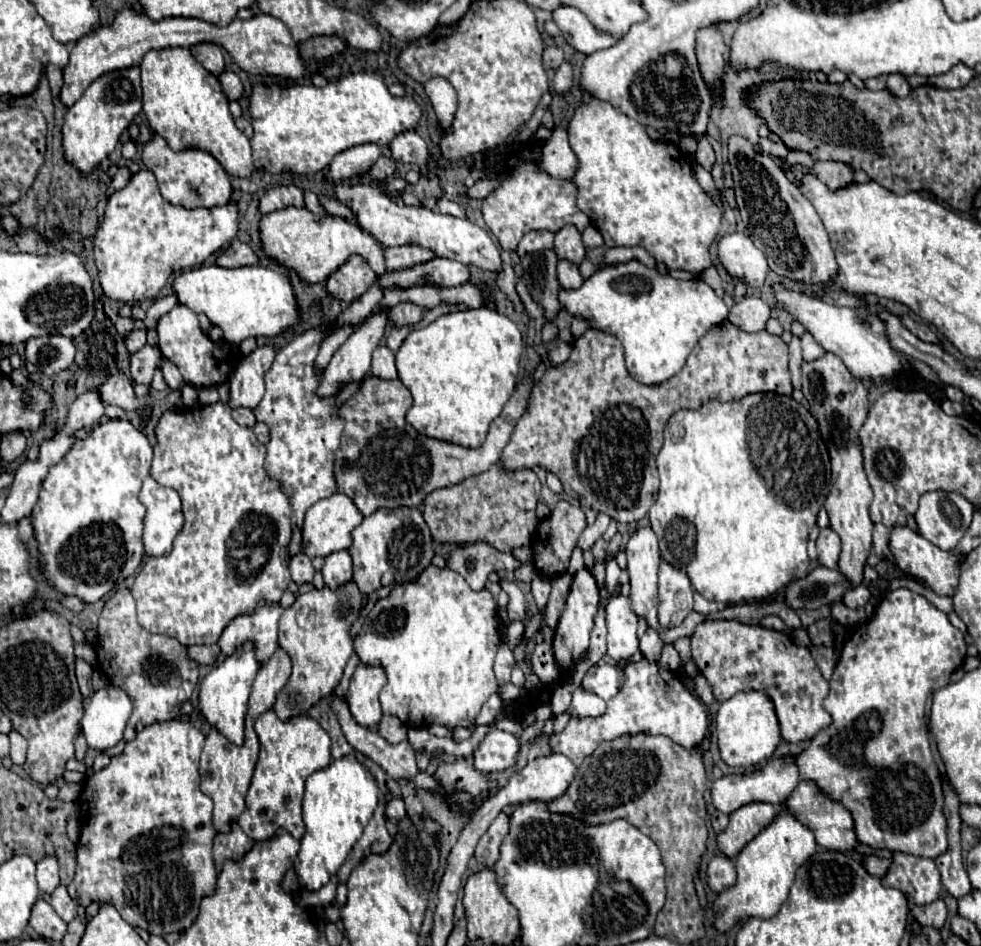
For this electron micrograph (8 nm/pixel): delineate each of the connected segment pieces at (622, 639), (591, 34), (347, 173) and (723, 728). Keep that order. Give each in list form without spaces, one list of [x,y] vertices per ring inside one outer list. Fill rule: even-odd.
[[[615,595],[605,607],[607,621],[607,655],[615,661],[627,661],[637,653],[637,615],[631,609],[631,599],[625,595]]]
[[[557,7],[557,11],[551,11],[551,15],[567,43],[585,55],[591,55],[599,49],[607,49],[617,43],[615,37],[597,31],[591,21],[575,7]]]
[[[365,143],[365,145],[351,147],[351,149],[339,153],[331,161],[329,173],[325,175],[325,181],[333,183],[333,181],[363,175],[363,173],[367,173],[371,169],[371,165],[377,161],[379,155],[381,155],[381,147],[375,145],[375,143]]]
[[[759,691],[737,693],[731,699],[723,701],[717,711],[715,731],[717,731],[721,759],[729,767],[751,767],[769,759],[781,741],[773,703],[765,693],[759,693]]]

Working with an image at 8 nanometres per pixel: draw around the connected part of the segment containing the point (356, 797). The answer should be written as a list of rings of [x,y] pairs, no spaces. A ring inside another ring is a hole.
[[[355,755],[333,759],[329,767],[309,775],[303,799],[305,835],[301,837],[301,849],[295,859],[295,871],[303,887],[321,889],[329,883],[329,879],[347,859],[351,847],[361,839],[363,828],[373,817],[373,811],[377,807],[377,795],[377,781]]]

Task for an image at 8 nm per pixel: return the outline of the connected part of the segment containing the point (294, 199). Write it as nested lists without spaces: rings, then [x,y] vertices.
[[[281,185],[281,187],[273,187],[269,191],[265,191],[265,195],[259,199],[259,213],[271,213],[271,211],[279,211],[285,209],[289,205],[293,207],[303,207],[303,189],[295,187],[295,185]]]

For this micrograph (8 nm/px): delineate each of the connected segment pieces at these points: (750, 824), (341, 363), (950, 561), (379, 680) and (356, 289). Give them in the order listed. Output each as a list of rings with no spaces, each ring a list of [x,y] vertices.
[[[747,803],[729,815],[729,827],[717,835],[717,847],[729,859],[735,859],[739,851],[763,831],[777,815],[779,807],[771,803]]]
[[[383,307],[375,313],[371,313],[363,323],[361,327],[349,335],[349,339],[335,351],[331,363],[327,365],[325,373],[323,373],[323,381],[321,381],[321,387],[319,387],[319,395],[333,395],[337,393],[345,383],[349,381],[361,381],[367,373],[369,373],[369,367],[371,367],[371,353],[373,349],[379,345],[381,337],[385,335],[385,329],[387,329],[387,323],[389,323],[389,313],[391,309]]]
[[[895,525],[889,531],[889,549],[893,553],[895,563],[909,575],[921,579],[927,587],[931,587],[937,595],[953,595],[959,581],[959,557],[951,551],[943,551],[937,545],[929,543],[917,531],[909,527]]]
[[[363,663],[357,665],[345,699],[359,725],[373,729],[381,721],[379,693],[385,687],[385,683],[387,683],[387,677],[383,667],[363,665]]]
[[[351,255],[337,271],[333,271],[333,275],[329,275],[327,293],[339,301],[351,303],[371,287],[375,277],[377,275],[369,263],[365,263],[365,257]]]

